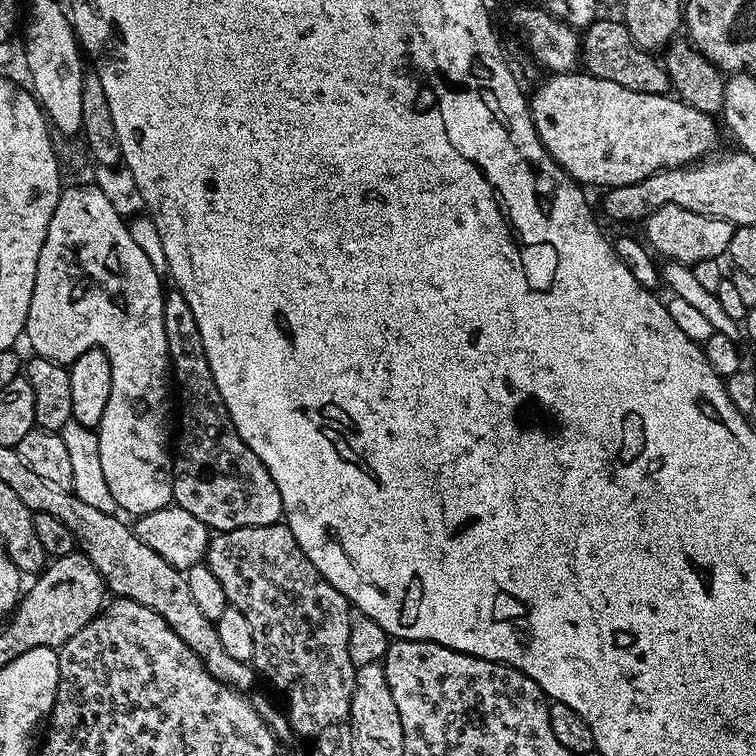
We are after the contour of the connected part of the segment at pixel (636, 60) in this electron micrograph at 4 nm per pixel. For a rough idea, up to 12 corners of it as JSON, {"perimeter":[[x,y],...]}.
{"perimeter":[[620,18],[583,29],[582,64],[626,90],[663,96],[667,68]]}

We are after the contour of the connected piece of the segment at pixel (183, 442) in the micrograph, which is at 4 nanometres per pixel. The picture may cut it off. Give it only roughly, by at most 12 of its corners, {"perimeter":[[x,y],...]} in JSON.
{"perimeter":[[165,291],[180,387],[174,504],[217,533],[281,523],[234,430],[194,310]]}

